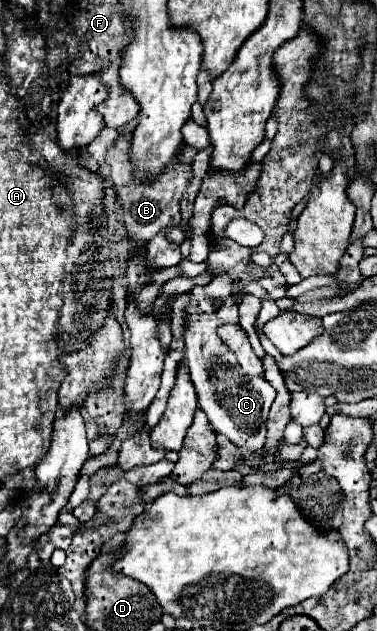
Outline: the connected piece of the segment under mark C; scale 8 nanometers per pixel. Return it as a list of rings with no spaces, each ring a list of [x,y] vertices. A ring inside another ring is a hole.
[[[250,283],[245,287],[241,295],[231,294],[217,311],[206,314],[199,307],[197,301],[191,299],[191,307],[189,307],[189,319],[187,319],[187,331],[185,331],[185,359],[187,359],[187,367],[191,373],[191,381],[197,389],[197,397],[199,397],[199,407],[207,413],[209,423],[213,425],[213,431],[225,435],[233,445],[237,447],[245,447],[249,451],[259,451],[265,443],[265,421],[269,415],[269,407],[275,399],[275,389],[265,381],[265,379],[245,379],[245,375],[241,373],[241,367],[237,367],[237,359],[233,355],[233,351],[229,351],[221,339],[217,337],[217,327],[223,323],[238,322],[238,306],[242,302],[243,296],[253,294],[259,299],[266,297],[266,290],[258,283]]]

